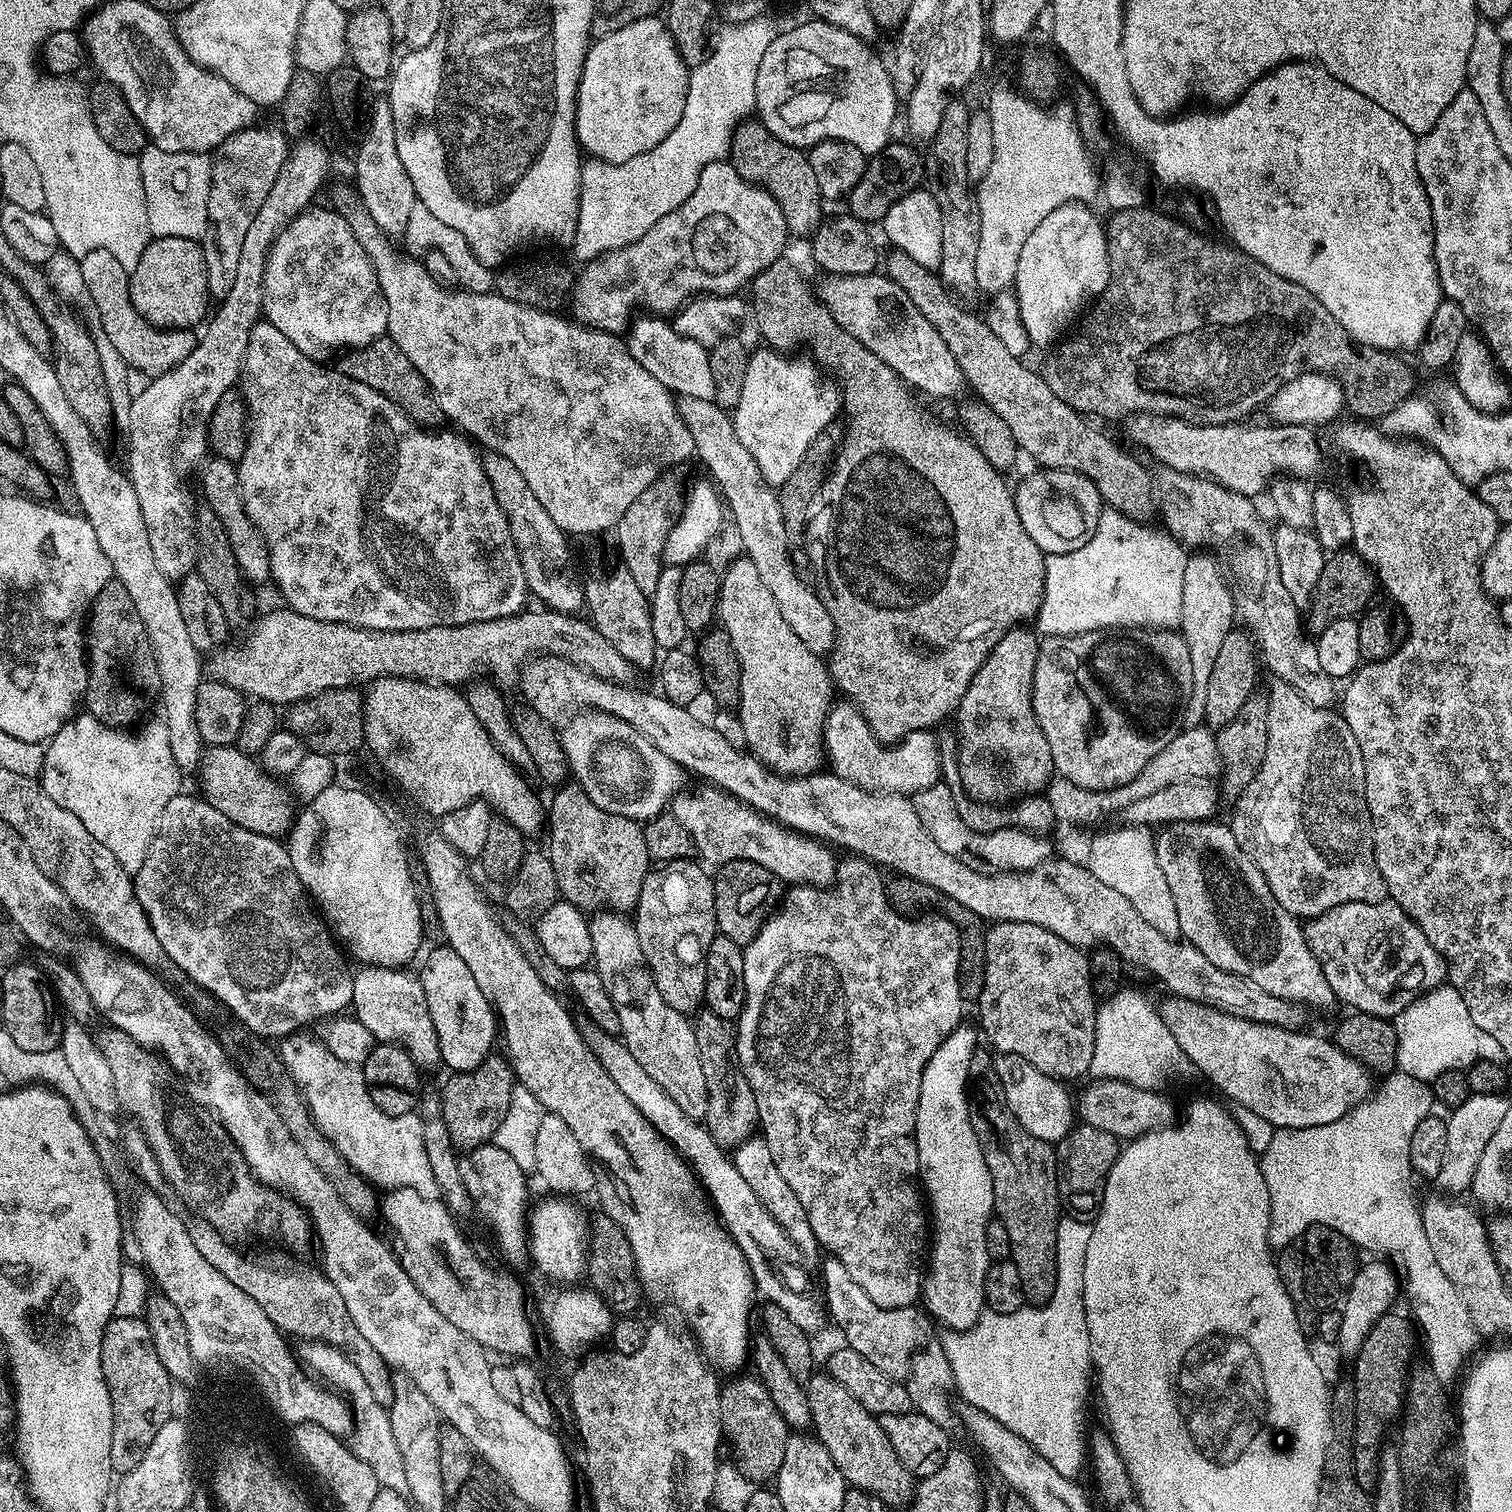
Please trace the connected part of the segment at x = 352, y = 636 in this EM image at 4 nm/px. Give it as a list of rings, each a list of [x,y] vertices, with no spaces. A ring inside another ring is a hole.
[[[287,606],[279,607],[266,613],[264,617],[261,615],[241,644],[233,643],[213,651],[210,656],[212,661],[209,664],[207,661],[206,664],[207,675],[211,679],[221,680],[226,686],[234,686],[234,690],[243,692],[245,697],[265,700],[277,706],[291,706],[331,688],[367,686],[383,676],[401,676],[411,680],[427,680],[430,684],[464,686],[473,678],[487,677],[484,675],[489,672],[493,676],[489,677],[501,689],[509,690],[508,688],[515,684],[517,687],[521,683],[522,665],[532,652],[528,646],[528,636],[520,632],[520,628],[524,628],[524,620],[512,620],[509,616],[505,620],[487,620],[449,628],[434,626],[417,632],[383,632],[338,622],[322,622],[318,618],[306,618]]]

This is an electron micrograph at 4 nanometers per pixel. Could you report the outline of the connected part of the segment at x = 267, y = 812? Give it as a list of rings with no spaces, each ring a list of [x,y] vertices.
[[[217,744],[201,755],[199,776],[204,801],[214,806],[218,814],[226,814],[230,822],[263,836],[284,838],[291,832],[298,816],[298,808],[292,805],[294,793],[283,779],[267,772],[259,759],[247,756],[231,744]]]

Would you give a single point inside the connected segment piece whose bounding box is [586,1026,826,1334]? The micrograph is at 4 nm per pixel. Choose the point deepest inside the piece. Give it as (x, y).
(773, 1256)

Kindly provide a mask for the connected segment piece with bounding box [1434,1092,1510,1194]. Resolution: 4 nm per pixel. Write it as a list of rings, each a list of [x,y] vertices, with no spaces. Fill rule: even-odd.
[[[1499,1092],[1469,1094],[1462,1106],[1451,1109],[1446,1119],[1446,1158],[1442,1162],[1442,1174],[1435,1176],[1436,1184],[1441,1184],[1443,1191],[1448,1194],[1464,1194],[1472,1187],[1474,1170],[1478,1170],[1478,1162],[1486,1151],[1490,1138],[1494,1138],[1494,1130],[1506,1118],[1506,1110],[1510,1100]]]

